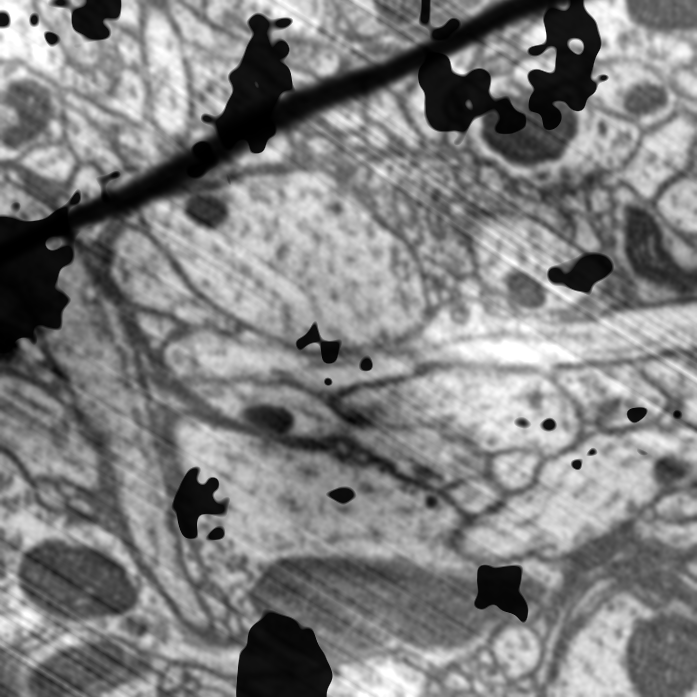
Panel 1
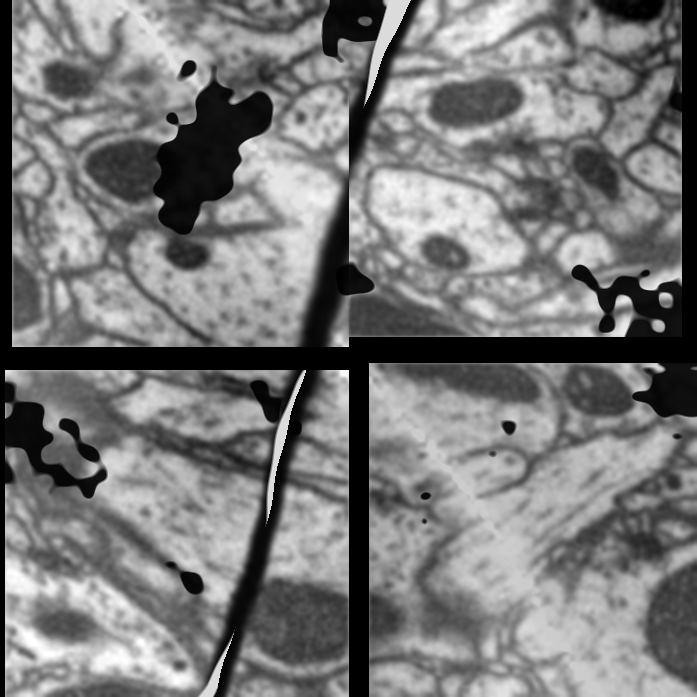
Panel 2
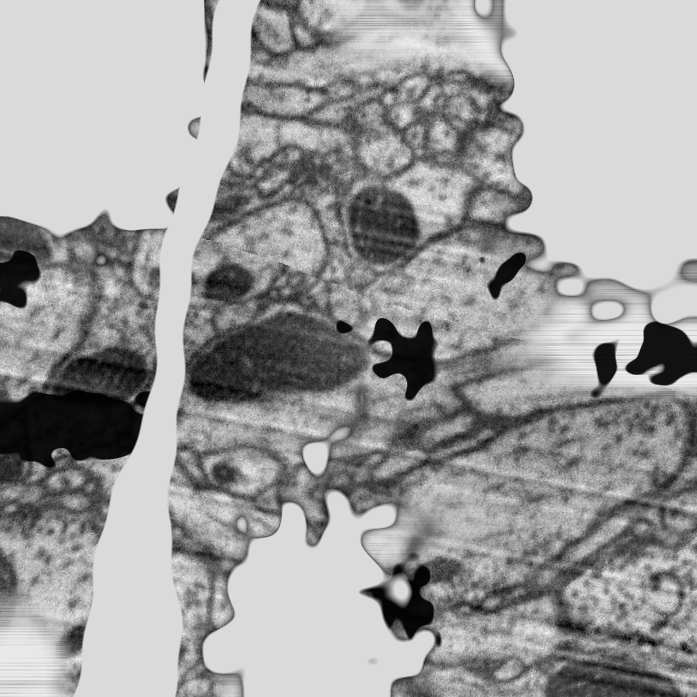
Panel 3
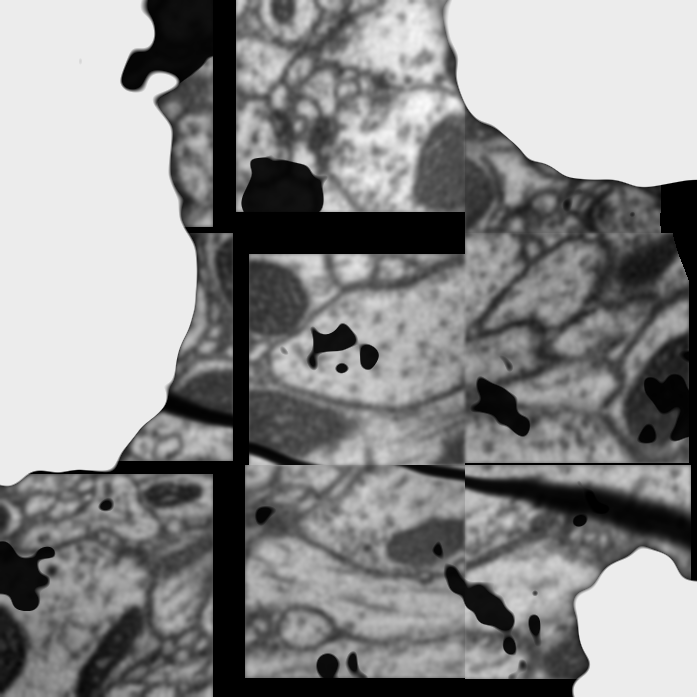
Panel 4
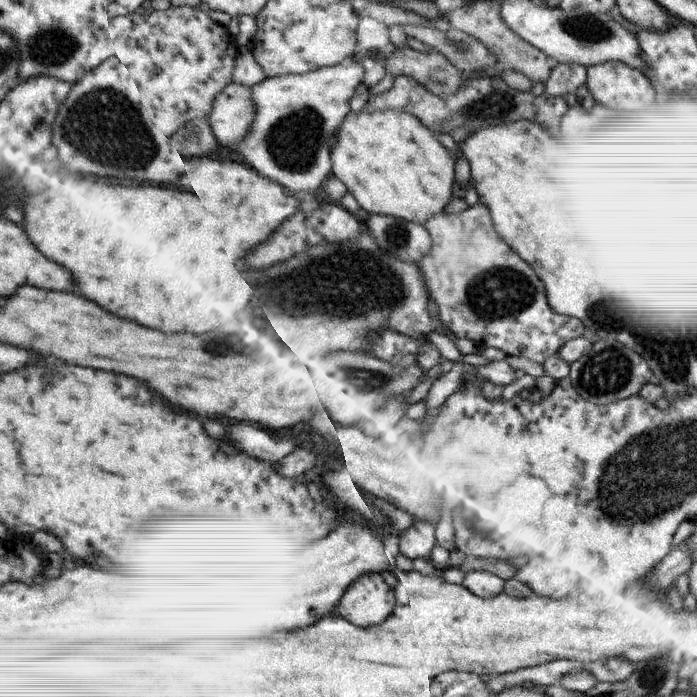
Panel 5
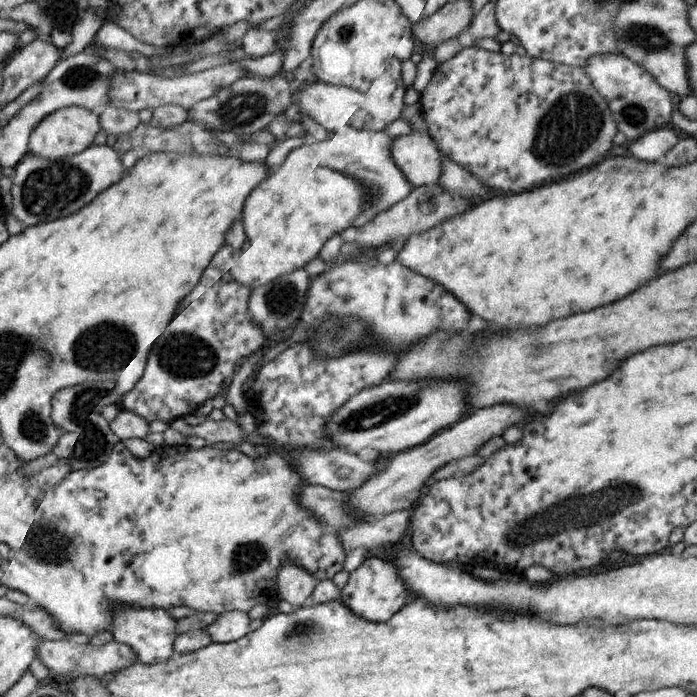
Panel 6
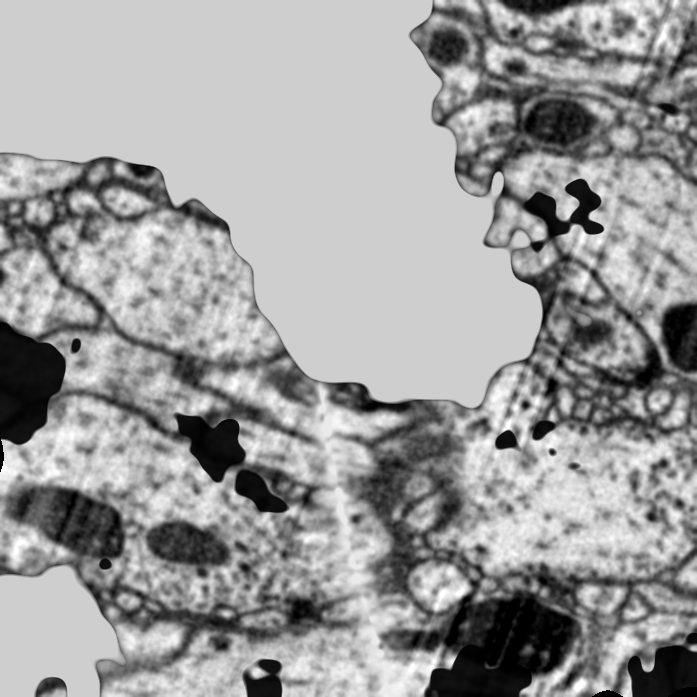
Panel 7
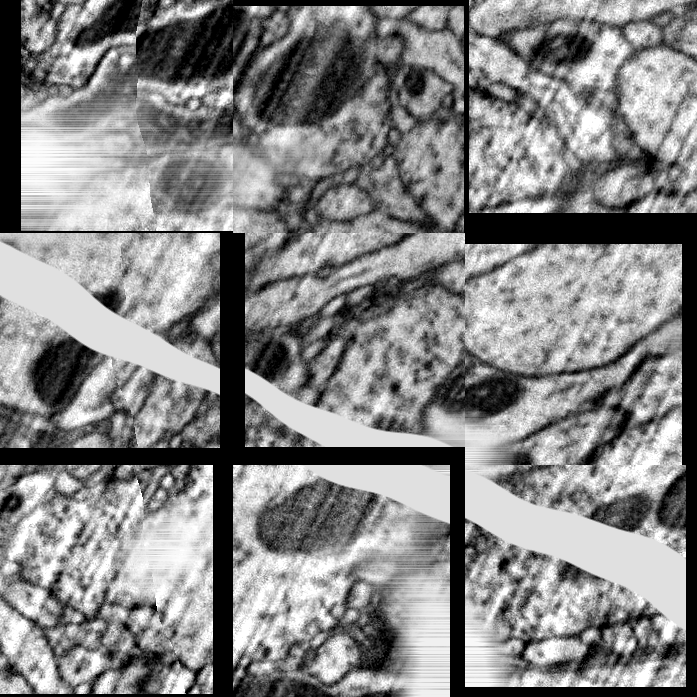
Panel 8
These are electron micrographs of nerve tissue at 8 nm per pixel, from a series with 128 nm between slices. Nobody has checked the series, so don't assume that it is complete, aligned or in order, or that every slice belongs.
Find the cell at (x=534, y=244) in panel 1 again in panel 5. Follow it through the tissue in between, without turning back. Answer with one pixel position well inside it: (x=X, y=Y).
(x=392, y=166)

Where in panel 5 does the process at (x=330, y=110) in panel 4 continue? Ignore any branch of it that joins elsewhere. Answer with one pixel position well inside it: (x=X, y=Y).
(x=249, y=0)

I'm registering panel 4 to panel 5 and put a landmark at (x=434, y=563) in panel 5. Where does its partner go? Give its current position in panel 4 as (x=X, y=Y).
(x=196, y=662)

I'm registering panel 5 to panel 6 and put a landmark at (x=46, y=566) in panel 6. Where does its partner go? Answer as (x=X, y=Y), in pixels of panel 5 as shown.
(x=652, y=492)

